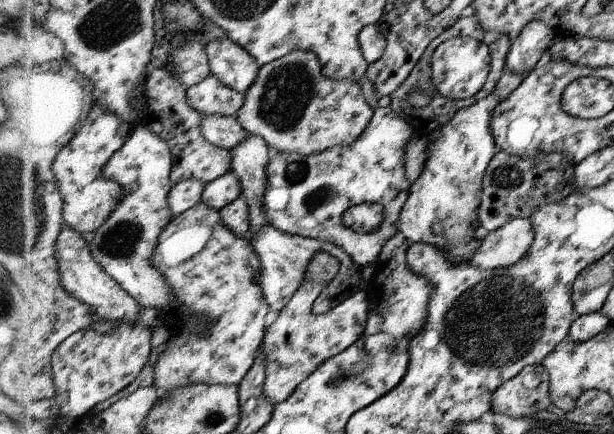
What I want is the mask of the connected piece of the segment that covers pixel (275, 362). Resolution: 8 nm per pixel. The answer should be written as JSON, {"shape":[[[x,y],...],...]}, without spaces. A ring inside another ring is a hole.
{"shape":[[[324,252],[317,253],[308,264],[301,288],[269,322],[263,345],[268,374],[264,389],[272,406],[289,399],[313,371],[317,371],[331,357],[345,352],[365,332],[366,321],[369,319],[369,295],[365,291],[356,292],[325,314],[315,314],[313,311],[317,297],[339,269],[337,259]]]}

